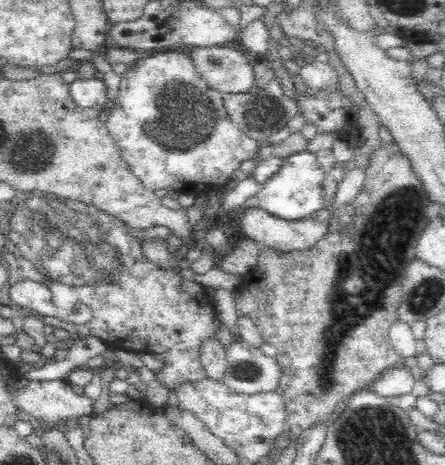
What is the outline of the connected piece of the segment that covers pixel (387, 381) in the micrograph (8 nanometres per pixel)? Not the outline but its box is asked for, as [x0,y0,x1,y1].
[372,364,415,398]

